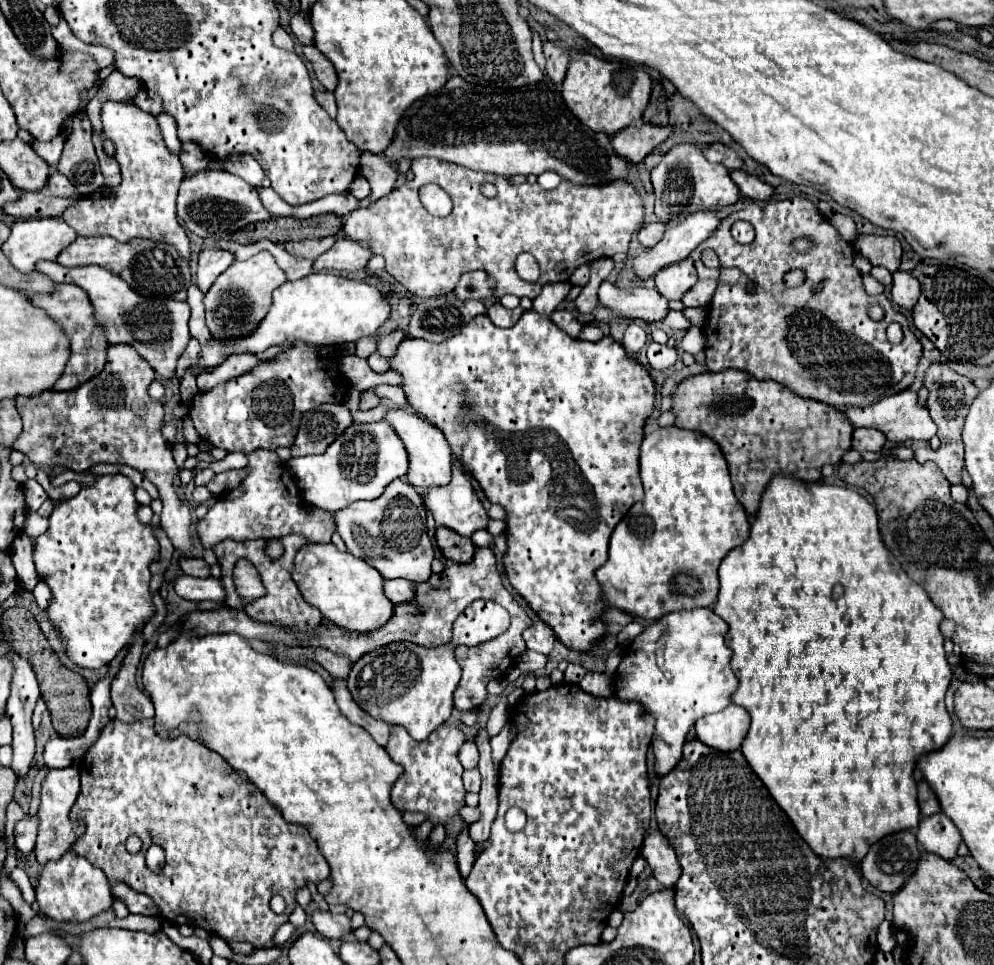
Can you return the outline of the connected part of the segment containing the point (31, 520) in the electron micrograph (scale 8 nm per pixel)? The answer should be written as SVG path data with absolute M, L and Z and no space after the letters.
M34 512L34 514L28 514L26 528L24 528L24 530L28 532L28 536L36 538L36 536L44 534L44 532L46 532L46 528L48 528L48 518L42 518L42 516L38 516L36 512Z

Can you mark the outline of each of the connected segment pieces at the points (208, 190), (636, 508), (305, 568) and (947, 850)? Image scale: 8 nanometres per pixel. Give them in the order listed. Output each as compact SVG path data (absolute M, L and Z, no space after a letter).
M202 170L192 178L184 178L178 192L178 218L198 236L222 238L224 232L236 232L252 222L270 220L272 214L264 208L254 186L224 170Z
M676 426L658 428L656 432L644 436L644 440L642 440L642 446L640 446L640 478L642 478L642 484L644 484L644 496L646 498L642 502L634 504L628 510L628 514L618 522L618 526L614 528L614 532L610 536L610 556L608 556L606 564L596 570L596 578L598 578L598 582L604 588L604 600L606 600L606 604L614 606L614 608L618 608L618 610L622 610L626 614L644 618L644 620L658 620L664 614L674 612L674 610L692 610L692 608L712 606L716 602L716 596L718 596L718 574L716 574L716 570L718 570L722 558L732 548L740 546L748 538L748 530L750 530L748 516L746 516L744 508L740 506L740 502L738 502L738 498L734 494L732 482L730 482L730 474L728 474L728 466L724 462L724 456L720 454L720 448L710 438L706 438L700 432L680 430Z
M306 544L296 552L292 578L308 604L318 608L332 624L368 632L380 628L392 616L392 602L382 592L382 576L366 560L350 552L338 552L334 544Z
M942 812L920 820L918 830L916 830L916 838L924 850L934 852L934 854L942 856L944 860L952 860L956 856L958 844L962 842L958 828Z

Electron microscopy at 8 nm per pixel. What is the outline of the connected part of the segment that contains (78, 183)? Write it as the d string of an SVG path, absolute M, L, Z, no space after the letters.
M88 134L70 136L64 142L64 152L58 164L58 172L68 176L80 194L92 194L102 188L104 178L100 174L98 156Z

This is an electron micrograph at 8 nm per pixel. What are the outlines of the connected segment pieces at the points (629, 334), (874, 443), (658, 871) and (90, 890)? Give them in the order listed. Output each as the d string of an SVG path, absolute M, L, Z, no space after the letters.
M630 324L630 326L626 328L626 332L624 332L622 346L624 346L626 354L636 360L638 352L646 346L646 330L644 330L642 326L638 326L638 324Z
M856 428L852 434L852 448L858 452L878 452L886 444L886 438L872 428Z
M646 828L642 856L646 858L648 866L652 868L654 878L662 886L674 888L676 880L680 878L680 864L678 864L678 858L674 854L674 848L670 846L668 838L660 830Z
M66 852L60 860L44 864L36 886L36 902L40 904L40 912L52 920L86 922L112 906L112 892L102 870L78 854Z

